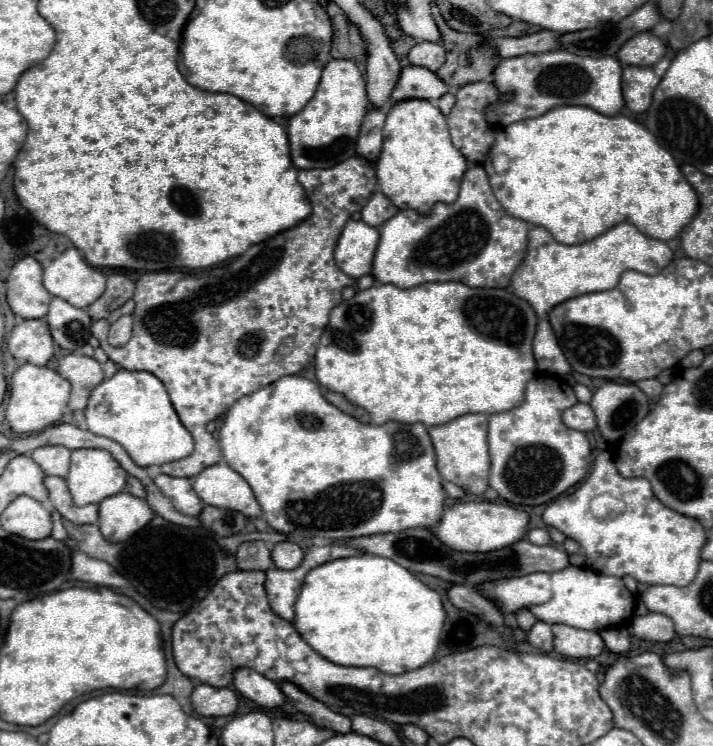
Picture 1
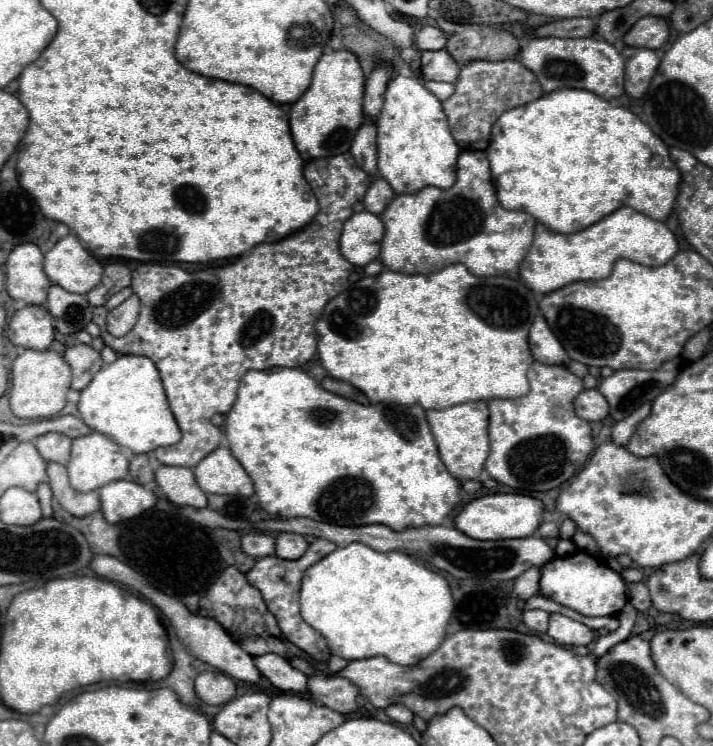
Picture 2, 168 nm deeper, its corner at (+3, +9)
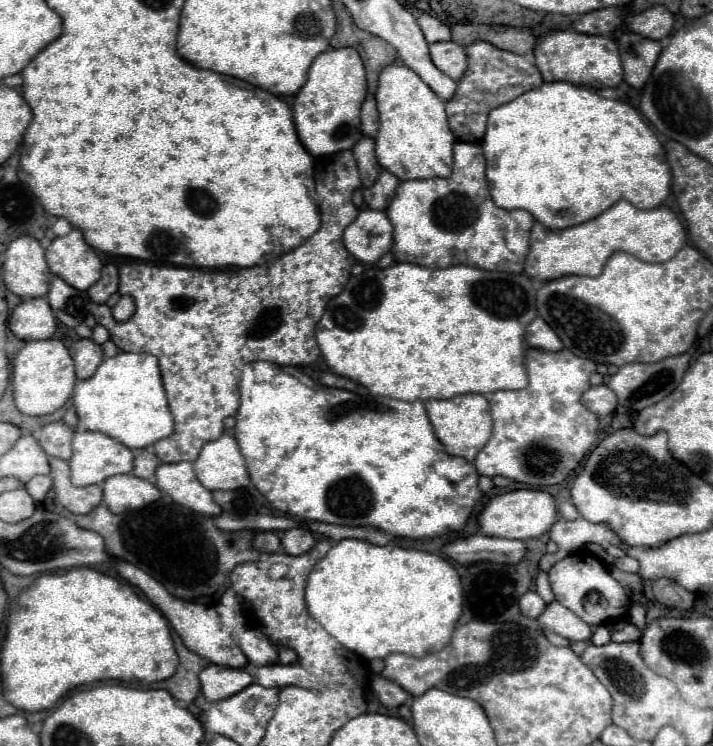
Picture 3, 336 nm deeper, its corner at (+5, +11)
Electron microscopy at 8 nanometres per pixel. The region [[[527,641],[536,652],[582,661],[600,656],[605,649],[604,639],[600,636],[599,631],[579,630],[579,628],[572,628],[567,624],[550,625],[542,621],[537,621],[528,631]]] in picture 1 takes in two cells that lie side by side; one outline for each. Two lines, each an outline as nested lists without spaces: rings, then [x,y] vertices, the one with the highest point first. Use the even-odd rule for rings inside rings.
[[[537,621],[527,633],[527,641],[534,651],[553,654],[553,632],[550,624]]]
[[[567,624],[551,625],[554,656],[587,661],[604,652],[604,639],[599,631],[579,630]]]

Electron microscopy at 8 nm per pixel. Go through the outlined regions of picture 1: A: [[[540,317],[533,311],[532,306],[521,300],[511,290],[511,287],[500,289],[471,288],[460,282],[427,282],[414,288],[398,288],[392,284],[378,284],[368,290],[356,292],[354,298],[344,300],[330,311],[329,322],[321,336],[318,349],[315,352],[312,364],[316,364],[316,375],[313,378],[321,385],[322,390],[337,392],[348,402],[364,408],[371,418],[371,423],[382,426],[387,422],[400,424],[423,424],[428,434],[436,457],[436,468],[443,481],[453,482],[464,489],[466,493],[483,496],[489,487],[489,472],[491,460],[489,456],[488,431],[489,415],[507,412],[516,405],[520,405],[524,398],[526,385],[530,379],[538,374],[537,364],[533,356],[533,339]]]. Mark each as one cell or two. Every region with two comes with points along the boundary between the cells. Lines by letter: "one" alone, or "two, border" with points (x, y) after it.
A: two, border (488, 415), (479, 412), (464, 413), (446, 423), (427, 427)

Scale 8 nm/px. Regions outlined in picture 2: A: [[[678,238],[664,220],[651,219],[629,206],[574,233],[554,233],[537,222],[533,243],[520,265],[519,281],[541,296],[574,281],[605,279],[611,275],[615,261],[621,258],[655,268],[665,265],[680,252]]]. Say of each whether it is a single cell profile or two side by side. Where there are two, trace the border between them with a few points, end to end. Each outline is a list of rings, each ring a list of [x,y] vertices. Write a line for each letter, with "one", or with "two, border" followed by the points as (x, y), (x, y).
A: one

